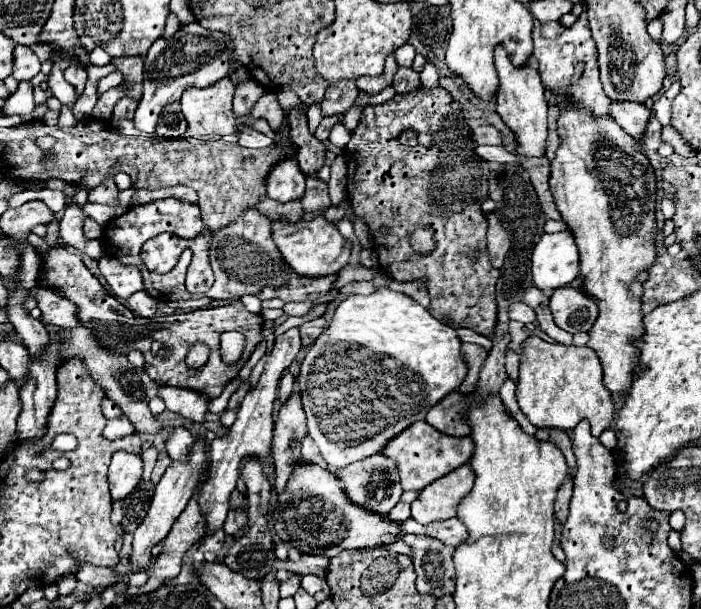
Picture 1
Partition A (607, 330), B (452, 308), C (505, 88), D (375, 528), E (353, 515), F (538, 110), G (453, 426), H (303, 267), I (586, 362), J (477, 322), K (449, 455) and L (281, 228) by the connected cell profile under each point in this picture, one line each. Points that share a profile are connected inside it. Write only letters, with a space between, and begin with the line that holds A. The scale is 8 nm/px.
A
B J
C F
D E
G
H L
I
K

